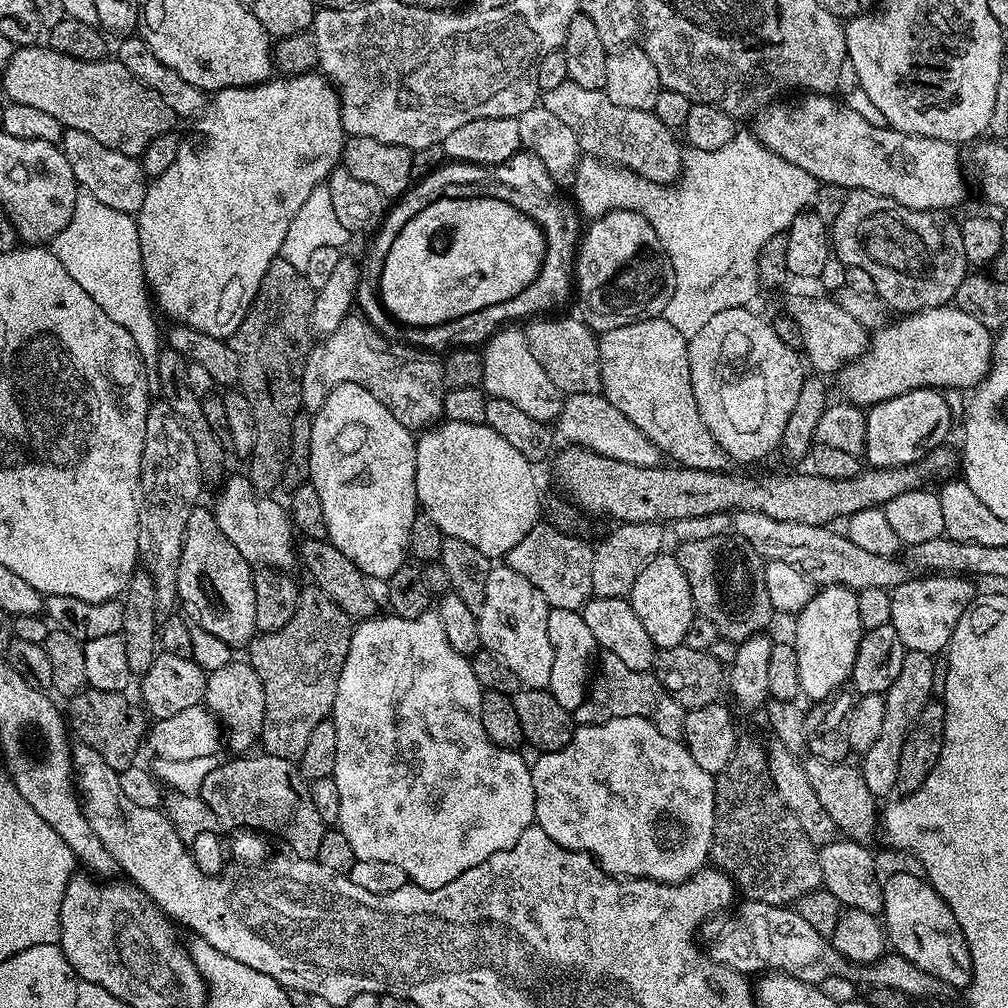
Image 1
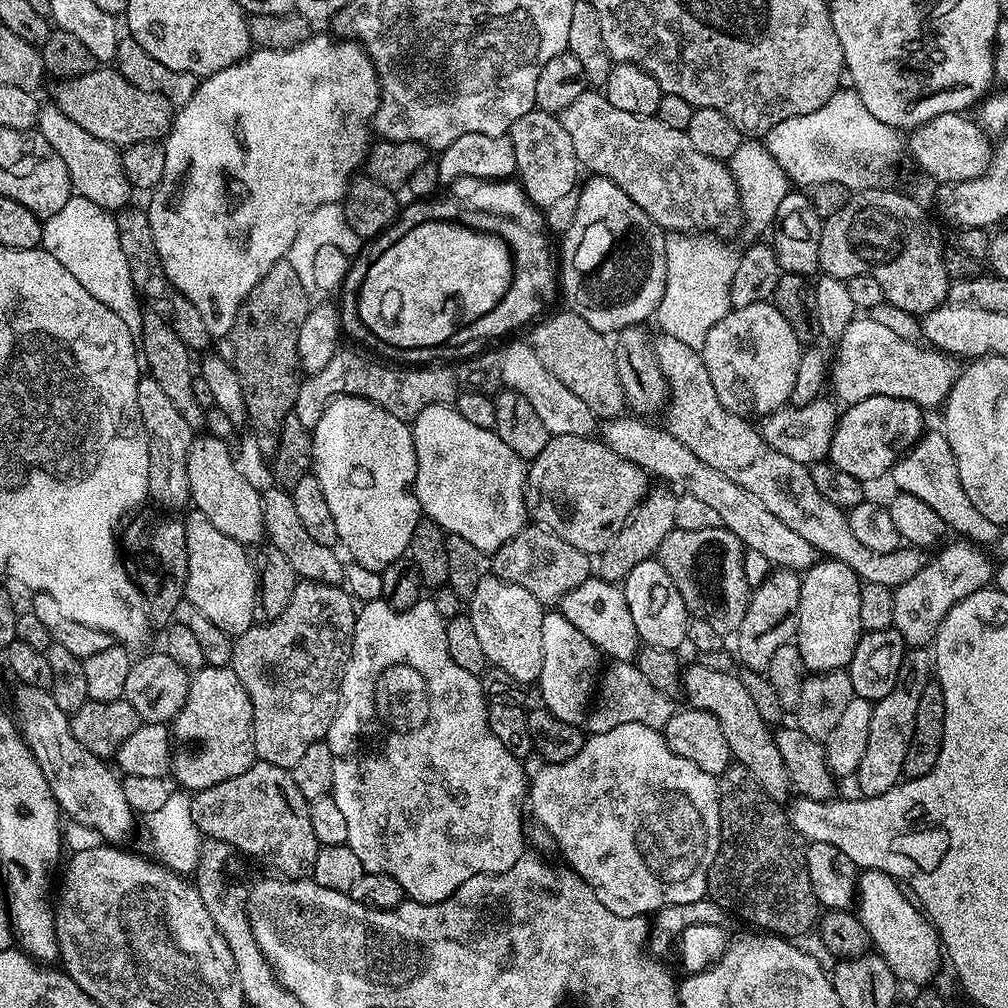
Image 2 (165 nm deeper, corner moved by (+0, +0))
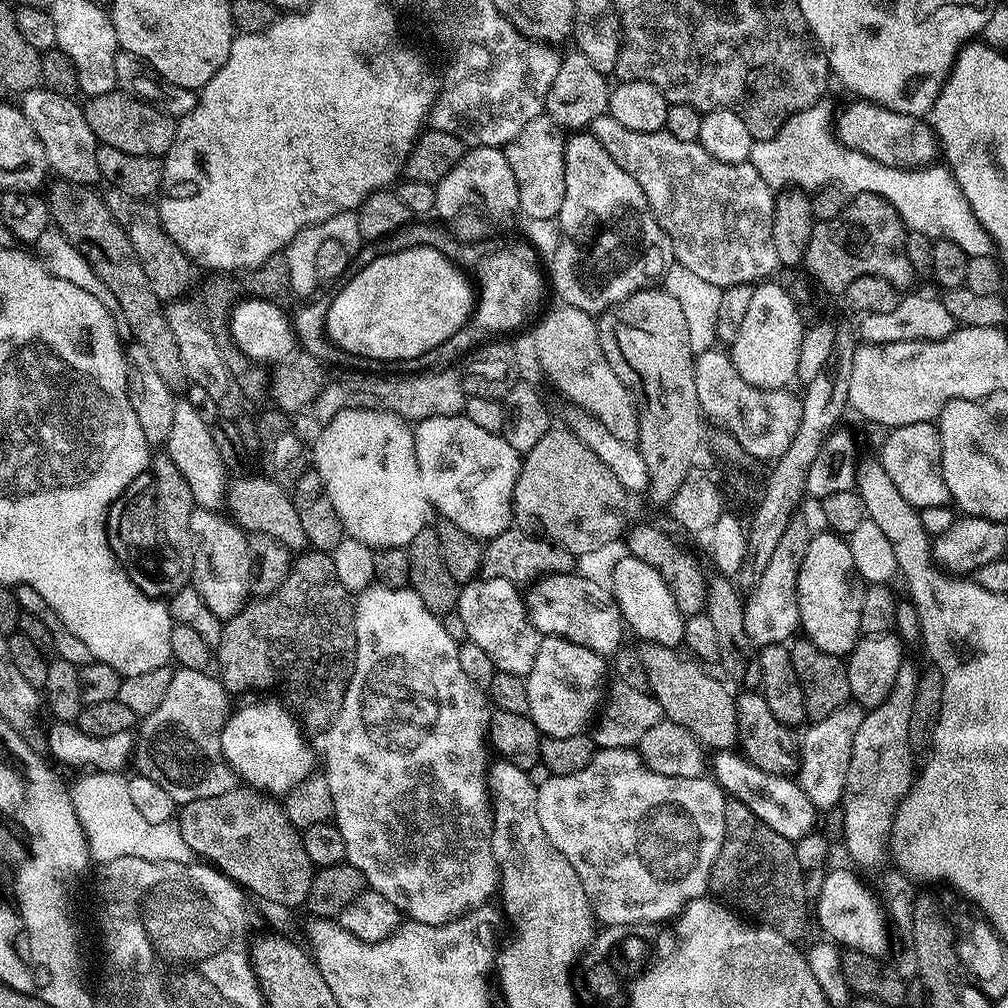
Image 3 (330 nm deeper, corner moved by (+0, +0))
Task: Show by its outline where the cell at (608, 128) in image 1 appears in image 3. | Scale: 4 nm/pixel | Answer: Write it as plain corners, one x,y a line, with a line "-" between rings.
607,114
594,118
594,122
590,125
590,131
592,135
598,138
598,142
602,142
602,146
606,146
606,154
610,154
610,158
614,158
614,162
618,162
618,166
622,166
622,170
626,170
626,174
630,174
630,178
634,178
634,182
638,182
638,186
642,186
642,194
646,194
648,205
658,222
658,226
662,226
662,230
672,239
672,254
675,263
681,264
690,274
698,274
698,278
710,282
710,286
721,290
730,286
755,285
757,282
767,281
777,271
780,259
774,250
774,238
772,237
774,234
774,202
776,198
773,188
766,186
766,182
762,182
762,174
758,174
758,170
754,170
752,163
727,164
726,162
718,162
718,158
706,154
706,150
698,142
678,142
678,138
674,138
665,131
634,132
626,130
620,122

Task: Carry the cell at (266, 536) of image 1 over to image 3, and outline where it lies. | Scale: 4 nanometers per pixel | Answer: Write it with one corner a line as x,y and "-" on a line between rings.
187,398
177,399
174,406
174,422
170,425
166,451
174,466
178,466
182,478
186,478
186,486
190,486
190,494
194,494
197,506
216,510
225,503
229,473
218,454
218,446
214,446
210,425
202,422
201,416
194,410
194,406
190,406

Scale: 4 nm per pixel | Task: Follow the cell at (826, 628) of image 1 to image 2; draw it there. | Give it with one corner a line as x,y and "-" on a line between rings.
827,558
817,559
816,563
803,573
800,582
800,621
796,627
794,643
798,646
802,654
802,662
809,673
832,672
836,668
847,669
848,663
854,658
854,650
862,635
858,618
861,583
861,580
854,574
854,570
846,566
846,562

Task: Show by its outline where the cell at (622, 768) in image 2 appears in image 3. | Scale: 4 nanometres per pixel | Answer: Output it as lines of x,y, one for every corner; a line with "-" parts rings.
601,748
586,767
578,770
578,774
552,775
550,782
537,788
536,793
538,794
538,822
542,822
542,830
546,830
546,838
550,838
554,850
558,850
562,858
566,858
566,862
574,866
574,874
578,874
582,882
582,890
586,890
586,898
592,907
593,917
601,925
625,926
624,924
656,924
659,920
668,919
671,921
679,917
690,901
701,899
709,891
710,870
714,866
714,858
718,858
718,850
722,850
722,838
726,830
726,806
724,805
726,793
715,779
707,775
698,778
666,778
666,774
654,774
654,770
647,768
642,762
639,751
631,748

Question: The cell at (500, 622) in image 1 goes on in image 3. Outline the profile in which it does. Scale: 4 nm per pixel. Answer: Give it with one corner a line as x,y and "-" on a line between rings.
473,578
461,587
458,611
470,643
479,646
489,656
497,672
527,678
530,670
534,670
534,658
538,658
542,637
530,622
528,608
517,585
506,578

